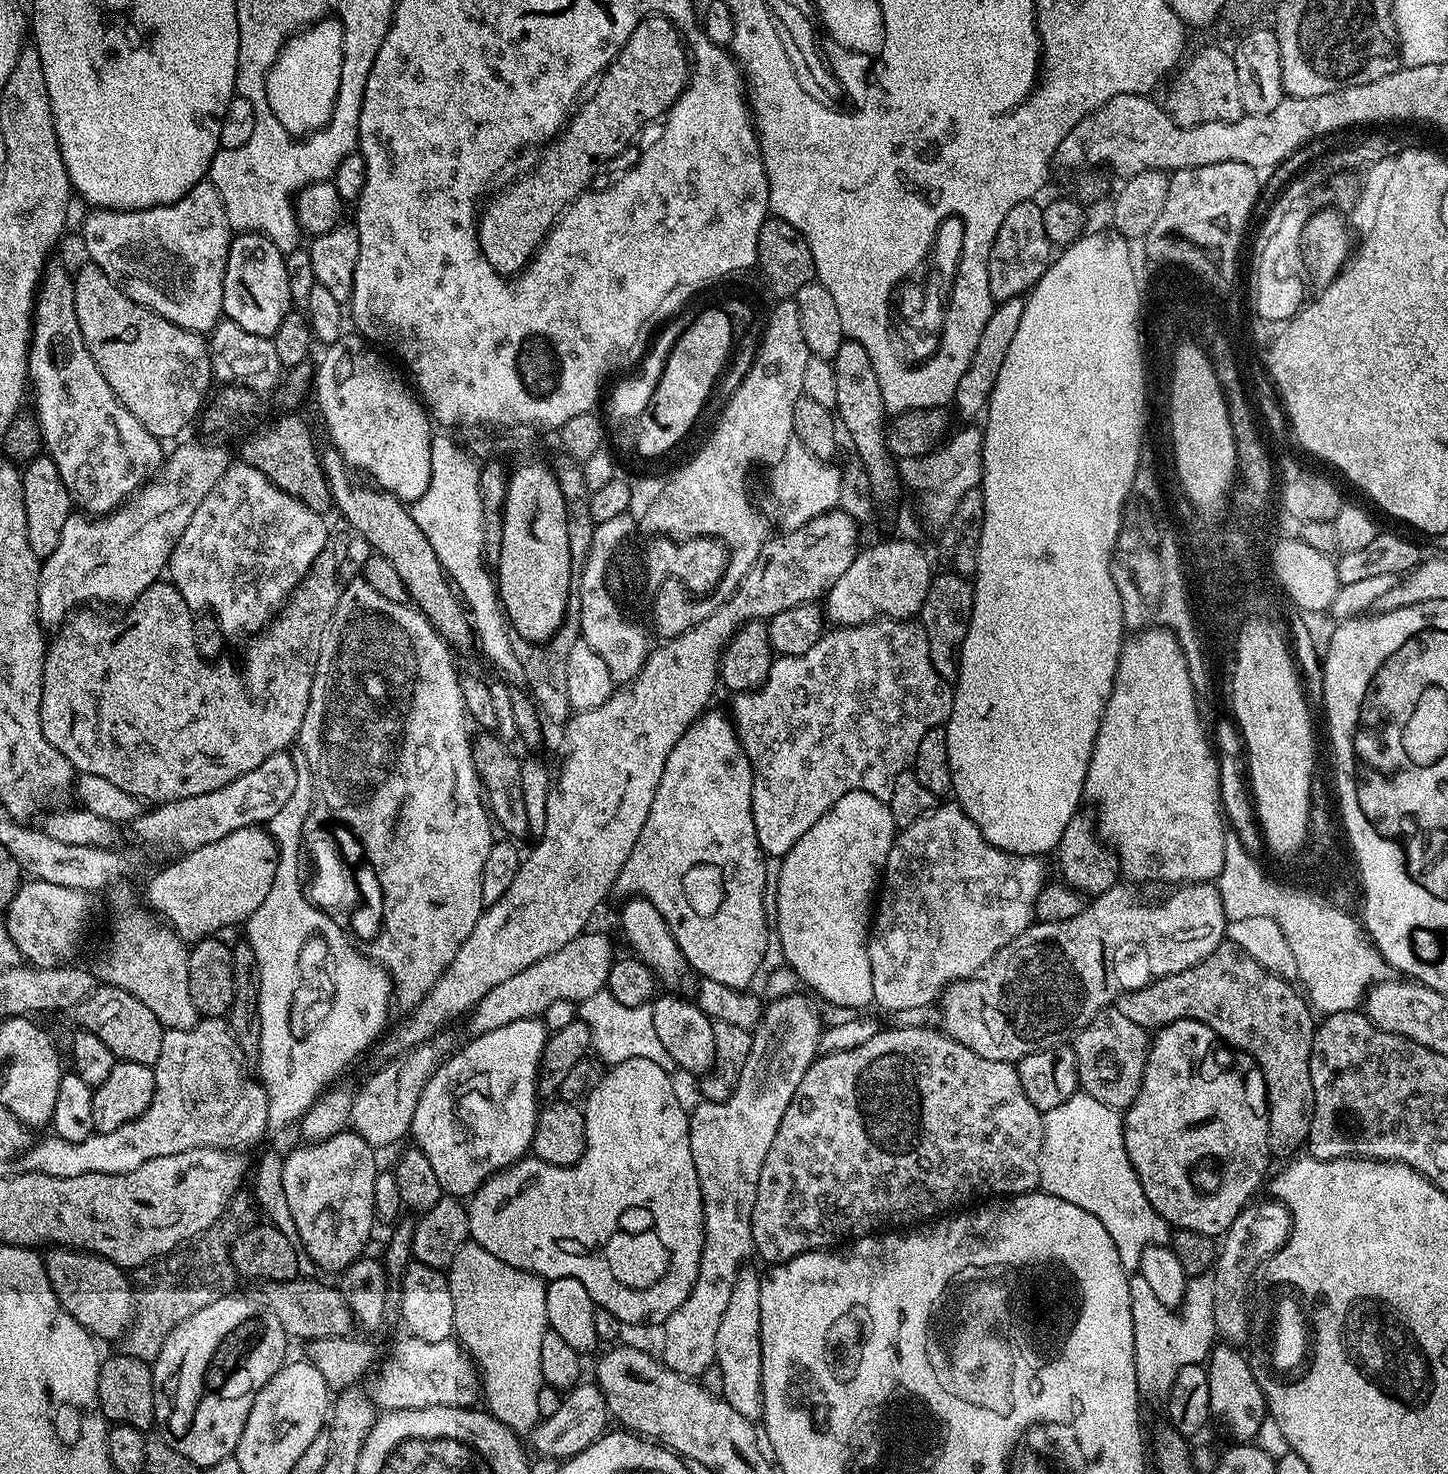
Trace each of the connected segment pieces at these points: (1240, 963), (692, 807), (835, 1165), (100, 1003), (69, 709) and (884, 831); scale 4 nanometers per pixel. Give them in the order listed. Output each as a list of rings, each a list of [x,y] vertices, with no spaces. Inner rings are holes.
[[[1225,942],[1216,947],[1214,954],[1202,958],[1202,962],[1198,962],[1178,974],[1163,976],[1162,979],[1154,980],[1151,984],[1143,984],[1138,990],[1134,990],[1133,992],[1121,992],[1115,1001],[1114,1007],[1122,1014],[1126,1014],[1126,1018],[1130,1018],[1130,1022],[1134,1022],[1139,1028],[1145,1030],[1159,1030],[1166,1024],[1173,1024],[1175,1020],[1197,1020],[1205,1024],[1219,1039],[1221,1036],[1230,1047],[1241,1048],[1260,1067],[1260,1072],[1264,1075],[1264,1088],[1268,1091],[1268,1112],[1266,1111],[1266,1119],[1268,1121],[1268,1151],[1273,1157],[1284,1156],[1283,1158],[1288,1158],[1293,1154],[1299,1153],[1307,1145],[1308,1135],[1310,1134],[1310,1122],[1314,1118],[1314,1082],[1310,1082],[1310,1050],[1312,1049],[1312,1034],[1314,1031],[1314,1020],[1312,1024],[1313,1013],[1310,1011],[1305,997],[1299,991],[1296,993],[1292,987],[1293,985],[1289,981],[1283,980],[1281,976],[1267,972],[1259,962],[1254,958],[1250,958],[1250,954],[1246,954],[1246,950],[1242,950],[1242,946]]]
[[[705,711],[692,723],[692,726],[678,738],[678,746],[670,750],[670,758],[666,762],[666,770],[662,770],[662,782],[658,782],[658,790],[654,794],[654,802],[650,802],[650,814],[646,814],[646,822],[638,834],[638,842],[634,842],[634,850],[630,850],[630,858],[622,866],[616,879],[615,891],[621,892],[624,898],[643,898],[649,900],[666,918],[666,926],[670,926],[670,934],[674,934],[674,942],[678,942],[678,950],[682,950],[684,963],[689,969],[698,972],[701,977],[713,979],[723,987],[739,990],[747,989],[747,984],[756,976],[756,971],[765,963],[766,949],[770,944],[770,916],[764,913],[764,887],[769,887],[770,877],[766,867],[765,853],[760,850],[760,843],[754,830],[752,817],[752,767],[744,747],[740,745],[740,737],[727,715],[720,712]]]
[[[888,1028],[885,1032],[884,1029],[878,1030],[870,1042],[862,1042],[862,1046],[854,1046],[854,1050],[821,1055],[805,1069],[802,1082],[794,1090],[794,1098],[790,1098],[790,1106],[786,1106],[786,1114],[782,1114],[782,1122],[778,1122],[778,1134],[774,1134],[766,1162],[762,1162],[762,1174],[758,1174],[756,1201],[752,1211],[752,1247],[755,1255],[760,1255],[768,1266],[785,1264],[787,1260],[807,1252],[828,1250],[881,1230],[896,1230],[901,1226],[931,1221],[981,1198],[1022,1196],[1039,1185],[1043,1137],[1042,1113],[1022,1094],[1013,1063],[982,1058],[982,1054],[974,1054],[974,1050],[962,1046],[957,1040],[943,1034],[935,1036],[924,1028]]]
[[[107,986],[97,987],[79,1005],[79,1012],[84,1023],[81,1024],[83,1031],[93,1032],[116,1056],[117,1061],[152,1066],[160,1057],[166,1030],[161,1027],[158,1018],[154,1018],[154,1014],[150,1014],[150,1010],[130,993]]]
[[[157,582],[144,589],[135,600],[131,601],[128,613],[121,618],[121,626],[114,620],[107,620],[92,610],[77,610],[59,625],[56,637],[51,637],[44,657],[44,685],[42,686],[42,702],[40,703],[40,721],[42,722],[42,734],[46,734],[46,742],[54,746],[67,760],[72,763],[73,769],[80,774],[98,774],[98,778],[106,778],[118,790],[126,790],[126,794],[137,796],[141,802],[171,802],[185,800],[202,794],[210,794],[230,782],[234,778],[242,778],[242,774],[250,774],[270,754],[278,754],[291,749],[297,743],[302,718],[306,718],[306,706],[310,702],[310,690],[312,689],[312,675],[316,672],[316,658],[320,655],[320,641],[324,639],[324,633],[338,606],[338,590],[324,590],[322,596],[318,596],[318,608],[314,618],[316,622],[294,622],[296,636],[288,636],[288,622],[270,622],[259,634],[253,635],[244,652],[244,680],[225,662],[209,662],[198,654],[198,646],[194,638],[193,609],[182,598],[182,594],[170,582]]]
[[[848,792],[830,811],[822,814],[822,818],[818,818],[818,822],[814,822],[814,826],[810,826],[810,830],[806,830],[806,834],[802,834],[802,838],[798,838],[798,842],[794,842],[792,849],[779,861],[780,872],[774,877],[774,888],[776,884],[775,939],[782,948],[787,967],[792,967],[793,974],[809,988],[807,991],[813,997],[821,996],[826,1003],[833,1004],[836,1008],[860,1008],[856,1010],[864,1010],[867,1009],[864,1008],[867,1004],[873,1003],[872,988],[869,982],[868,934],[874,915],[874,897],[877,895],[878,885],[882,880],[886,858],[890,854],[890,846],[896,841],[897,831],[896,823],[885,801],[878,799],[874,794]]]

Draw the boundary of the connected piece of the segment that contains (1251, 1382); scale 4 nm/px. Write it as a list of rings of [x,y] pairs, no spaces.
[[[1217,1345],[1213,1347],[1207,1361],[1208,1381],[1210,1382],[1211,1419],[1216,1420],[1237,1441],[1249,1441],[1252,1435],[1266,1424],[1266,1397],[1258,1386],[1252,1373],[1247,1355],[1244,1356],[1236,1346]]]

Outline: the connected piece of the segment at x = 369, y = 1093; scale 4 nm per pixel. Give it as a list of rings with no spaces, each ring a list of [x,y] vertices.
[[[435,1043],[420,1044],[411,1052],[385,1063],[370,1080],[366,1081],[352,1098],[348,1119],[351,1131],[362,1137],[373,1150],[388,1148],[409,1135],[414,1110],[426,1082],[436,1071],[442,1055]]]

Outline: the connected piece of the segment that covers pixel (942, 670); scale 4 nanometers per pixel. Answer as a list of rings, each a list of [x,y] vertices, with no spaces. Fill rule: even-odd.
[[[944,570],[941,576],[940,573],[933,575],[932,585],[920,607],[918,623],[928,639],[930,662],[940,679],[945,682],[955,681],[956,673],[960,671],[960,651],[966,638],[966,630],[970,626],[974,606],[973,587],[973,581],[967,575]]]

